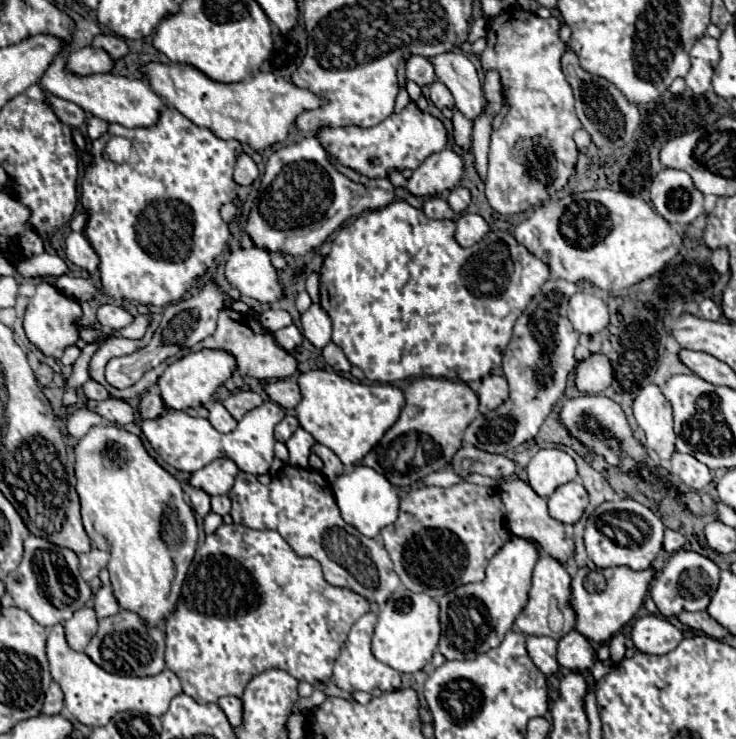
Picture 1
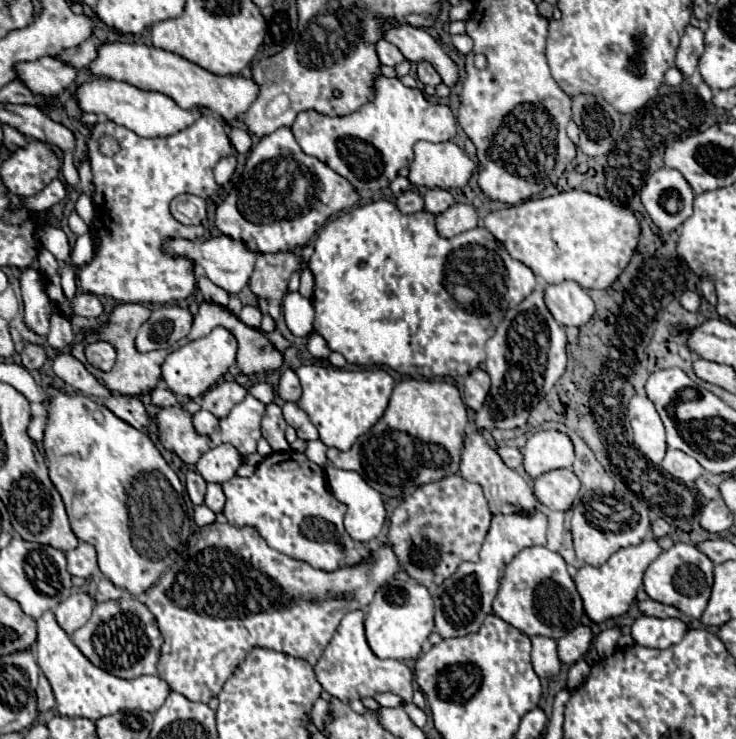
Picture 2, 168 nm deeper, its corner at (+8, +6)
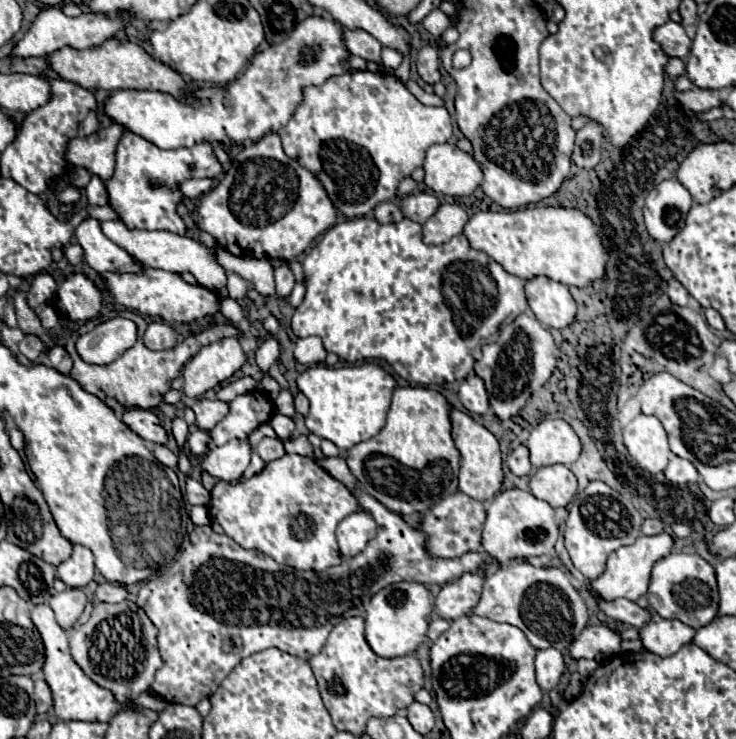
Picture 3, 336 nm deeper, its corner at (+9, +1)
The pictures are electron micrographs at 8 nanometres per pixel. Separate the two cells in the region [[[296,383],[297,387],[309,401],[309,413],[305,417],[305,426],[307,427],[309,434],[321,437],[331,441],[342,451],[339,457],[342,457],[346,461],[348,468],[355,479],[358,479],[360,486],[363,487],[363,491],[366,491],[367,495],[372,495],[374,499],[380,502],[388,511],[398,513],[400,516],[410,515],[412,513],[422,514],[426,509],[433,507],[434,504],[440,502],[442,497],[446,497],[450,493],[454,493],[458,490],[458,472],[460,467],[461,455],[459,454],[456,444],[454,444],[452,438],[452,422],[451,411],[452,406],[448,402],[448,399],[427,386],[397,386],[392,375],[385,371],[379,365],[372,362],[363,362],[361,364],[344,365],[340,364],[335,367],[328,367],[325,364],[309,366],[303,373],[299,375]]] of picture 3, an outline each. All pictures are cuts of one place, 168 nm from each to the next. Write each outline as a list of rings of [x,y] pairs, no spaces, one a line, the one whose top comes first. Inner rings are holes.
[[[372,362],[353,365],[340,364],[335,367],[328,367],[325,364],[309,366],[297,379],[298,389],[309,401],[309,413],[305,417],[305,426],[309,434],[331,441],[342,452],[351,449],[357,443],[371,439],[381,431],[386,424],[393,391],[397,386],[395,379],[388,371]]]
[[[396,386],[391,399],[386,424],[374,437],[362,441],[340,453],[363,491],[372,495],[388,511],[400,516],[412,513],[422,514],[426,509],[440,502],[442,497],[458,490],[458,472],[461,455],[452,438],[451,411],[448,399],[427,386]]]

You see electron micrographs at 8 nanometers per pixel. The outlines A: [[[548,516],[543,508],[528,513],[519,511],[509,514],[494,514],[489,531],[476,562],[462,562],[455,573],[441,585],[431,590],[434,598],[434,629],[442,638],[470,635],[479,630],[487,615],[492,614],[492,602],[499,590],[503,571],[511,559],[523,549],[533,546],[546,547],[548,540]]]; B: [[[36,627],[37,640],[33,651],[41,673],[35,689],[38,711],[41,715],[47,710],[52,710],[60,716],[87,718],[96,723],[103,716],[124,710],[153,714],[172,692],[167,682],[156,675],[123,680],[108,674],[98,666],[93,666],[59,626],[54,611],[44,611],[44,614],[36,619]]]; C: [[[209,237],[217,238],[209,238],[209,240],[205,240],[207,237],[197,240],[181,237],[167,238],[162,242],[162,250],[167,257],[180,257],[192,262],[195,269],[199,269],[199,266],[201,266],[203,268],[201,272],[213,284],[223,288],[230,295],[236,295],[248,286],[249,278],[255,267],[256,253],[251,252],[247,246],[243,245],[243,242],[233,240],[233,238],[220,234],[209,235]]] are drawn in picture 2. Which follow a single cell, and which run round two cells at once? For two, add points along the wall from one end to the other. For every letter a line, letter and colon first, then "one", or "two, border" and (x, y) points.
A: one
B: two, border (41, 673), (50, 683), (55, 699), (55, 710)
C: one

